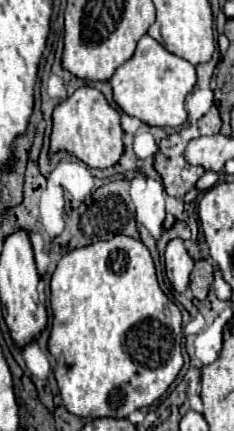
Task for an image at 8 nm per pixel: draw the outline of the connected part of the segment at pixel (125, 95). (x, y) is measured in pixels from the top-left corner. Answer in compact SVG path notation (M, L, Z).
M145 34L139 40L133 58L121 64L113 74L113 78L109 80L113 88L113 100L125 114L139 118L147 126L159 126L159 128L167 128L167 126L177 128L187 122L185 98L193 90L195 82L197 82L195 66L167 52L149 34Z

